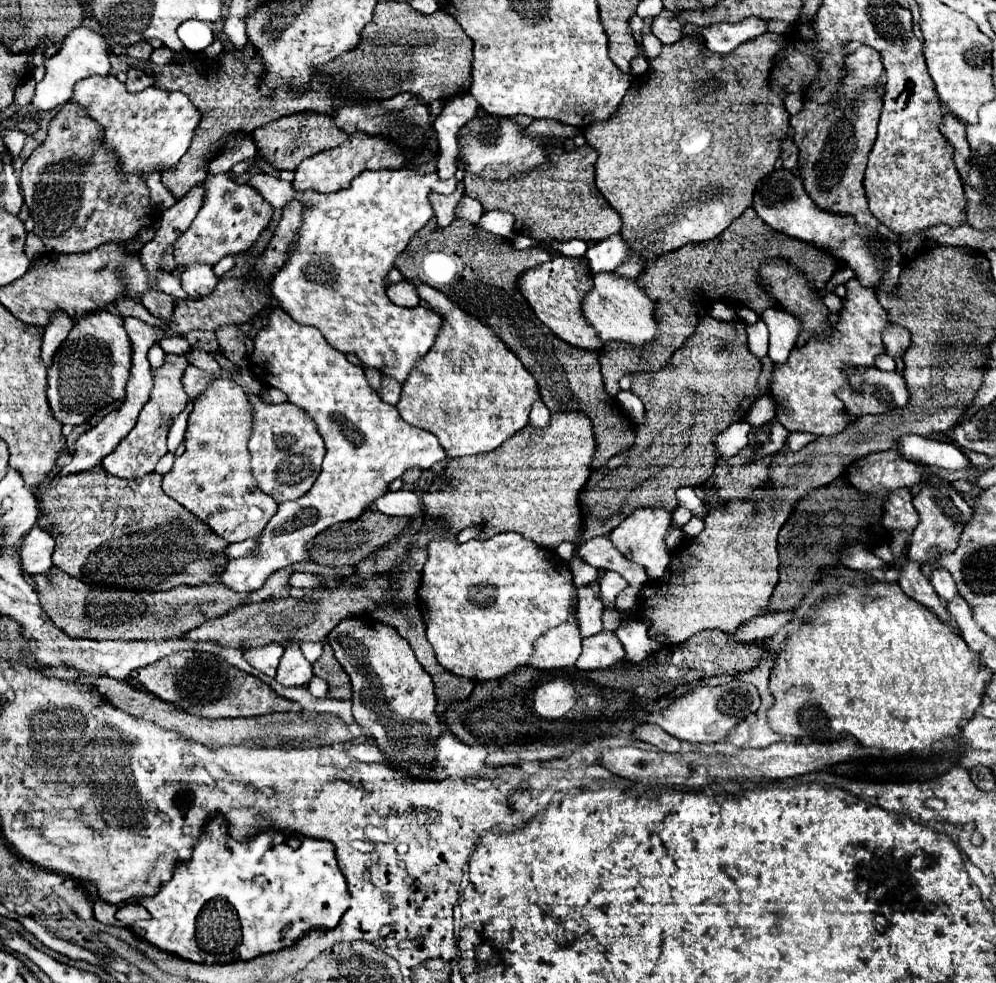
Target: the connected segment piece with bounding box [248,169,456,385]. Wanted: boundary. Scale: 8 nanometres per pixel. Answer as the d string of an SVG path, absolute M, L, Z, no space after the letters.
M380 169L380 171L362 171L358 177L354 177L350 181L350 185L346 189L334 191L334 193L316 193L316 191L292 191L292 183L290 181L282 181L278 177L266 175L266 173L256 173L248 179L248 183L270 203L270 205L278 205L278 207L286 207L290 201L298 201L304 205L302 211L302 223L296 229L296 239L292 241L292 255L288 259L288 263L274 275L274 279L270 281L270 291L272 297L278 301L278 305L284 309L284 313L288 313L288 317L296 323L304 323L304 325L312 325L316 329L320 329L320 333L324 335L324 339L340 353L352 353L356 355L362 365L378 369L382 373L382 377L392 377L396 379L400 385L406 381L408 373L412 371L414 363L428 351L428 347L432 347L432 339L436 337L436 327L440 327L440 319L436 319L436 315L432 315L432 311L428 311L426 307L421 305L415 308L404 308L394 305L392 301L388 301L386 293L384 293L384 277L388 275L388 271L394 267L396 257L404 251L404 247L408 245L408 241L414 237L414 233L418 233L430 219L432 219L432 205L430 205L430 193L440 193L440 195L450 195L456 189L456 179L446 179L442 181L436 173L428 173L428 175L418 175L412 169Z

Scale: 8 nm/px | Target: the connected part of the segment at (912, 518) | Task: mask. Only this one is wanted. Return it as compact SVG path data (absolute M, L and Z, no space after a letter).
M910 491L894 493L894 509L886 503L884 515L882 515L882 525L890 531L904 531L906 535L910 535L916 529L918 517L916 517L916 509L912 505Z

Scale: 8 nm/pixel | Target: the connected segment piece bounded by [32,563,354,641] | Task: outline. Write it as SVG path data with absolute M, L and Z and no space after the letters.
M298 563L272 573L264 585L250 593L236 593L224 583L212 585L180 585L170 591L126 591L108 585L88 585L80 579L72 579L58 567L48 573L34 575L34 589L42 611L72 639L96 639L96 641L166 641L176 639L198 627L202 621L222 617L224 613L246 605L260 603L268 597L284 597L288 593L288 579L292 573L322 573L322 575L352 575L352 567L322 567L316 563Z

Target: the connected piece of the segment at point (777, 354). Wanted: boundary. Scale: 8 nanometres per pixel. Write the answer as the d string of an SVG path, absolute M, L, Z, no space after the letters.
M770 307L762 313L762 321L768 325L770 331L768 357L774 363L784 363L800 335L800 319L788 313L786 309Z

